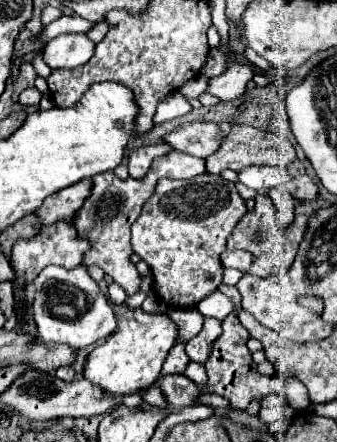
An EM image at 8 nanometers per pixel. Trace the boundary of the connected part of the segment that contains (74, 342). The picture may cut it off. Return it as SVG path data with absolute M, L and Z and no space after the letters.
M46 266L34 280L36 296L32 304L32 316L38 328L38 336L44 342L68 344L74 350L94 344L100 338L110 336L116 330L116 314L108 298L100 292L98 284L88 276L84 266L66 270L60 266Z

